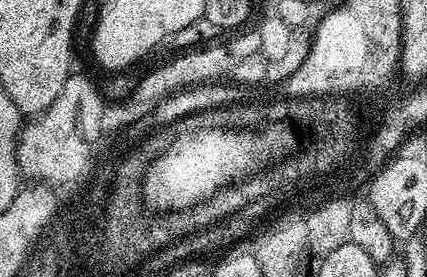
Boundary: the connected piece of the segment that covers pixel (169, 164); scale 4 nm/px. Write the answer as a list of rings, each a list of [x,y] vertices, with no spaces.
[[[212,127],[191,131],[188,137],[180,136],[148,167],[143,181],[142,200],[155,209],[191,211],[196,206],[202,206],[208,200],[206,197],[225,188],[230,181],[239,181],[252,172],[251,164],[260,150],[256,134],[249,132],[234,133],[230,128]]]

